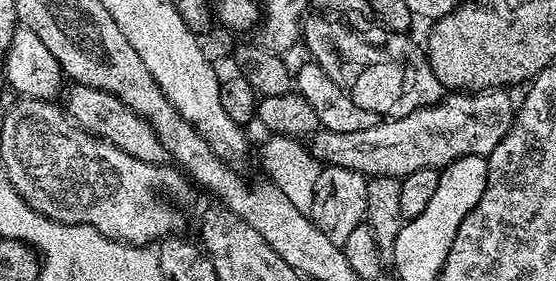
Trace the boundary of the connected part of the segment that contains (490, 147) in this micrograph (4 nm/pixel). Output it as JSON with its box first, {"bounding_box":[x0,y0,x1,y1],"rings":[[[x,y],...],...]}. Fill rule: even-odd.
{"bounding_box":[310,89,514,179],"rings":[[[507,89],[483,92],[452,92],[435,106],[415,110],[401,118],[381,120],[377,126],[358,132],[319,129],[310,138],[312,154],[324,166],[353,170],[373,179],[402,179],[422,168],[435,170],[471,154],[490,155],[510,132],[514,102]]]}

